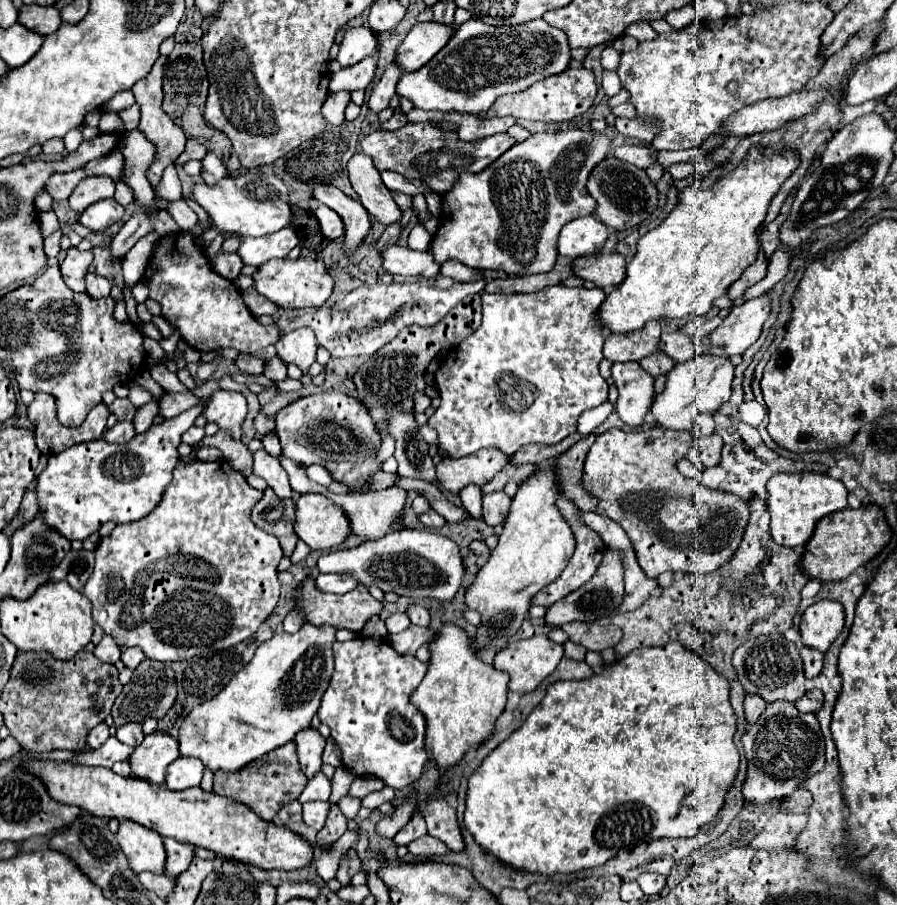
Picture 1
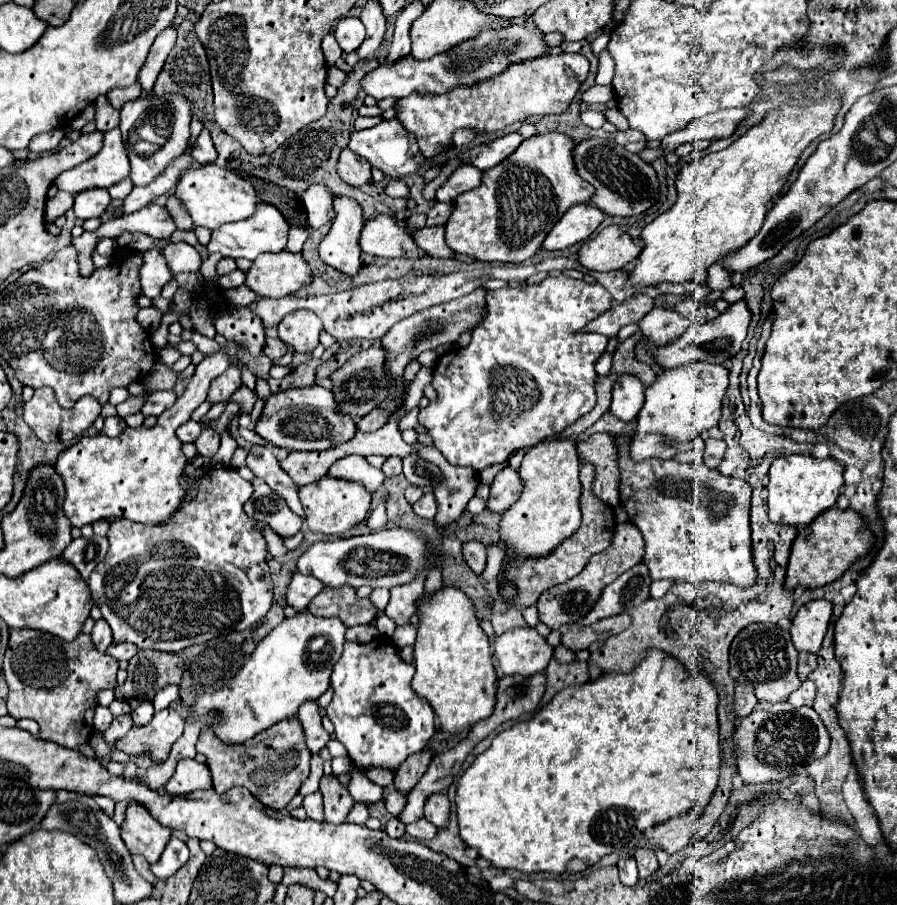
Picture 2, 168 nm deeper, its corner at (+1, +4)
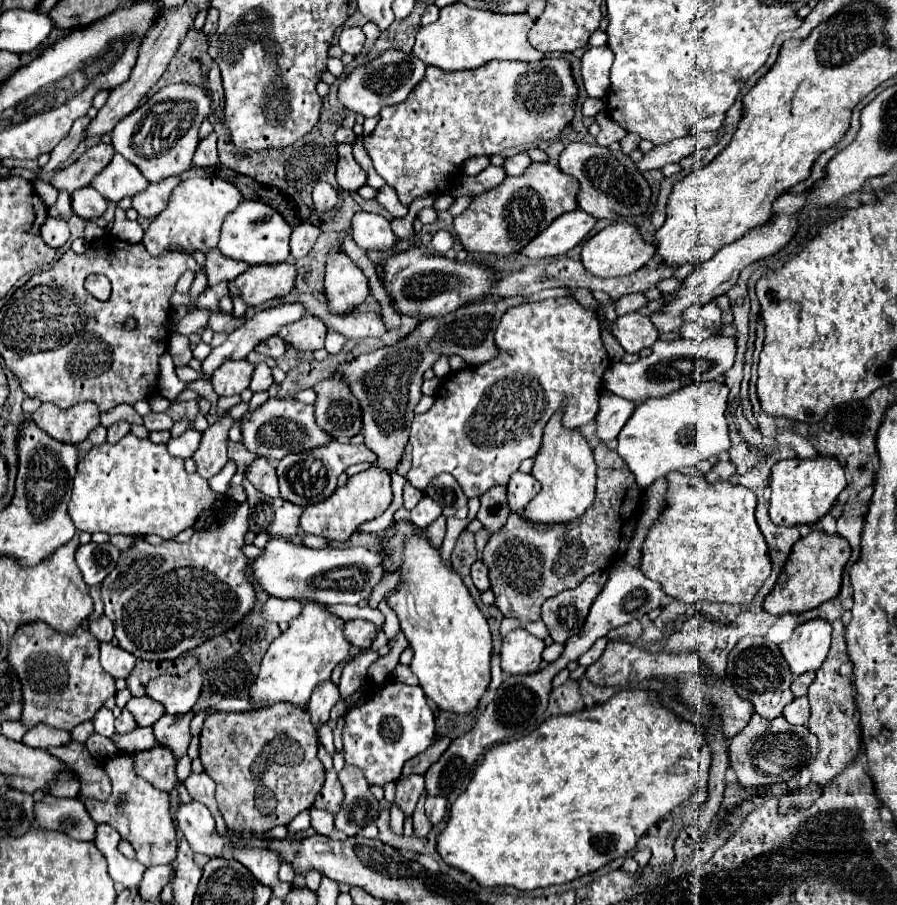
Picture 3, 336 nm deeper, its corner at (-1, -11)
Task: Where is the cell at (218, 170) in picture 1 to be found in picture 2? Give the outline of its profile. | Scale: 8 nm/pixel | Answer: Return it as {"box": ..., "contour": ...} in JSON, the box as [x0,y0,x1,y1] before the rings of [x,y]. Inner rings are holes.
{"box":[192,128,216,164],"contour":[[[202,128],[200,136],[196,138],[194,146],[192,146],[192,158],[198,160],[200,164],[210,164],[216,160],[216,148],[212,144],[212,138],[210,138],[210,132],[206,128]]]}

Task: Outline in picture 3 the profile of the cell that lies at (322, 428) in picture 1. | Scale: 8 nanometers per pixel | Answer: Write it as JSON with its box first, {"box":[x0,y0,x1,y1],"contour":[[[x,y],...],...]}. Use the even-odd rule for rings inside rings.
{"box":[242,399,332,461],"contour":[[[268,399],[254,413],[246,413],[242,417],[242,441],[254,455],[280,461],[284,455],[292,455],[296,451],[322,447],[324,443],[330,443],[332,437],[316,425],[314,405],[304,405],[296,399]]]}

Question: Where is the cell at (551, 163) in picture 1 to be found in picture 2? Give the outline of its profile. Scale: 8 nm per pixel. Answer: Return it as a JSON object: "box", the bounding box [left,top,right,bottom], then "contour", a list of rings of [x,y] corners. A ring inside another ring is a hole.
{"box":[444,132,594,262],"contour":[[[558,132],[536,134],[524,140],[518,152],[510,156],[510,160],[504,160],[502,164],[484,172],[482,184],[478,188],[468,190],[454,200],[454,212],[444,226],[446,244],[454,252],[486,262],[524,262],[534,256],[534,252],[546,238],[546,232],[550,232],[550,226],[556,224],[556,220],[560,220],[570,206],[584,204],[592,198],[594,188],[586,180],[582,180],[574,168],[574,160],[570,156],[574,144],[576,142],[572,138]]]}

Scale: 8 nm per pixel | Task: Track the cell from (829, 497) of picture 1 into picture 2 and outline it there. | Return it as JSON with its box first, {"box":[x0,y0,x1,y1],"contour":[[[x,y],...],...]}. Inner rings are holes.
{"box":[768,456,844,526],"contour":[[[780,456],[772,462],[768,472],[768,516],[776,524],[788,524],[788,526],[808,526],[820,512],[832,508],[840,496],[840,488],[844,484],[842,478],[844,468],[834,458],[814,458],[814,456]]]}

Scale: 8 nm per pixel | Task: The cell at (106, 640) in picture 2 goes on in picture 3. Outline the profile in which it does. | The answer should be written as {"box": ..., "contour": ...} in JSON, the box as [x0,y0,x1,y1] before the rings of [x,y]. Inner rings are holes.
{"box":[90,615,114,643],"contour":[[[102,615],[98,621],[90,623],[90,631],[92,631],[92,635],[94,635],[100,643],[112,641],[112,637],[114,637],[114,627],[112,627],[112,623],[108,621],[106,615]]]}

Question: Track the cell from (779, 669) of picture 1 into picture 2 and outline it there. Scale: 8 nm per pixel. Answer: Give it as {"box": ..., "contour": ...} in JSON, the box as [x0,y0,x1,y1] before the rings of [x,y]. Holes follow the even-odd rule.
{"box":[730,624,802,702],"contour":[[[750,624],[746,626],[730,646],[730,676],[750,686],[758,700],[780,702],[786,700],[802,682],[796,676],[798,650],[794,648],[790,634],[778,626]]]}

